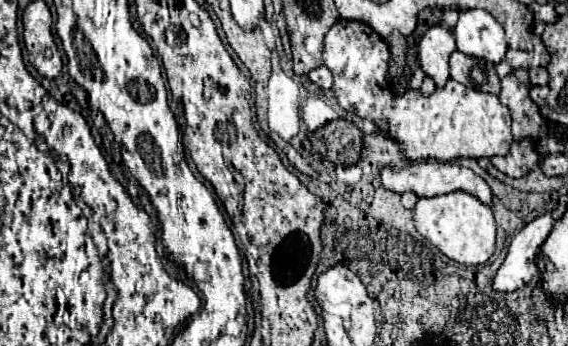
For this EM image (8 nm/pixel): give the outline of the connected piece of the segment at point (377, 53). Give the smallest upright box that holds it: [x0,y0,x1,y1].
[324,19,512,161]

